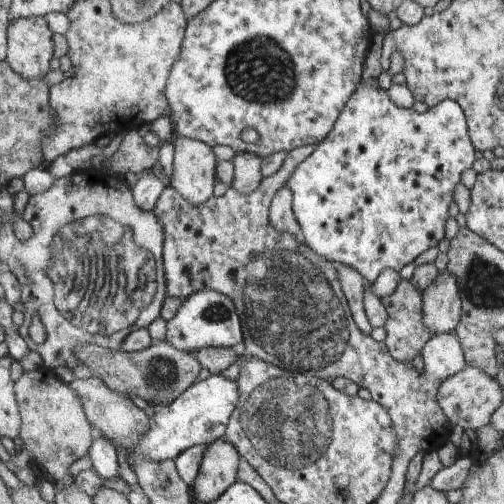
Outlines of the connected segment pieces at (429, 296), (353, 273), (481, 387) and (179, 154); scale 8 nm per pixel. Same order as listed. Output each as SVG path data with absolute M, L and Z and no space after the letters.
M448 270L437 274L423 294L422 320L434 335L452 332L461 322L461 294L458 280Z
M346 264L338 265L338 274L340 274L342 287L345 297L348 299L349 309L353 313L354 322L364 334L370 334L373 329L372 323L369 321L368 315L365 313L365 305L363 302L365 294L365 280L354 268L346 266Z
M465 366L460 372L454 376L448 376L440 384L436 400L450 424L458 424L464 429L472 428L477 431L490 423L490 416L502 404L502 389L497 379L490 378L485 371L478 370L473 366Z
M176 136L174 148L174 174L170 186L186 202L194 206L204 204L212 196L214 184L217 184L213 147L186 136Z

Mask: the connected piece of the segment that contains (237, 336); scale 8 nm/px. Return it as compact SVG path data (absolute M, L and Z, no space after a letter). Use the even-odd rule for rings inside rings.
M202 289L194 292L182 302L176 316L167 321L165 341L176 350L193 353L194 350L208 347L232 347L239 342L247 342L242 330L242 317L233 299L221 292Z

